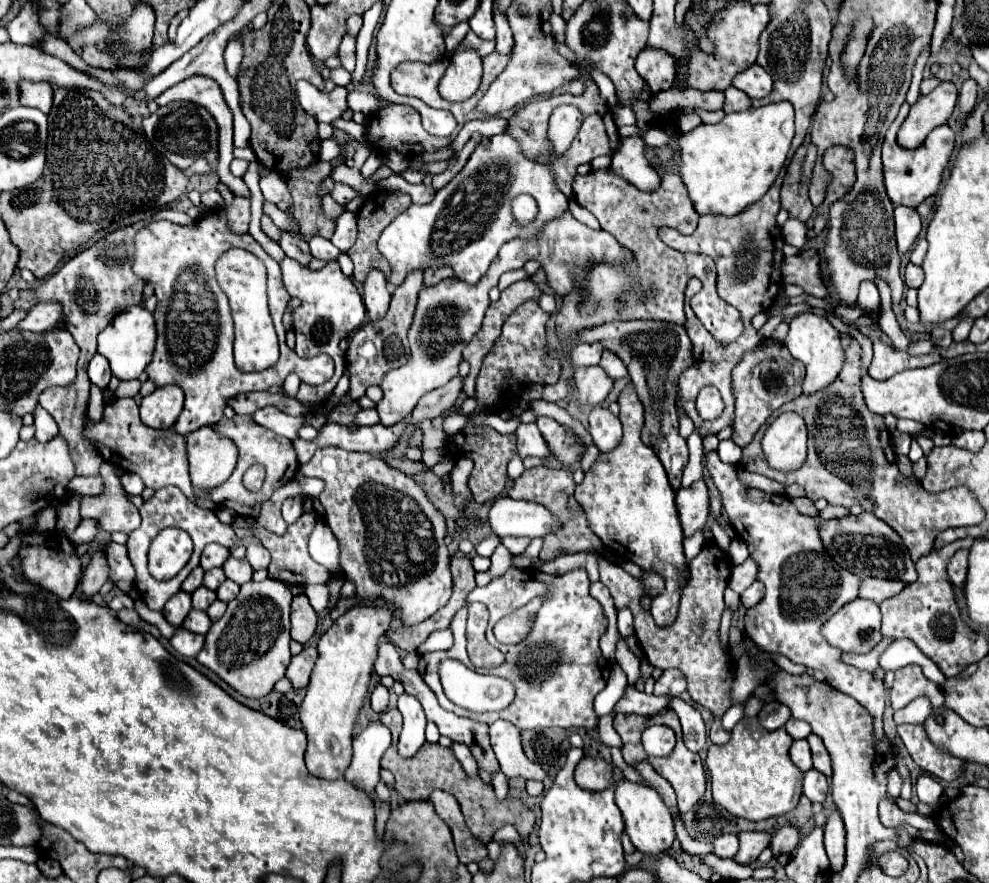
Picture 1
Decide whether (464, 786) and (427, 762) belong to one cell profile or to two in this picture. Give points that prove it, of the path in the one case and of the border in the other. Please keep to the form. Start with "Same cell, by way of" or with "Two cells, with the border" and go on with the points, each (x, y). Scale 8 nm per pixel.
Same cell, by way of (446, 774)

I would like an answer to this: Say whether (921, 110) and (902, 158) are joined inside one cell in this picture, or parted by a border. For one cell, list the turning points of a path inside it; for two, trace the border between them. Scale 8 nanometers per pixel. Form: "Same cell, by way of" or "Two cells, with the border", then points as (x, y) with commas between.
Two cells, with the border (911, 106), (906, 120), (898, 131), (897, 140), (903, 148), (912, 150), (921, 147), (926, 137), (936, 127), (941, 127), (948, 123)

